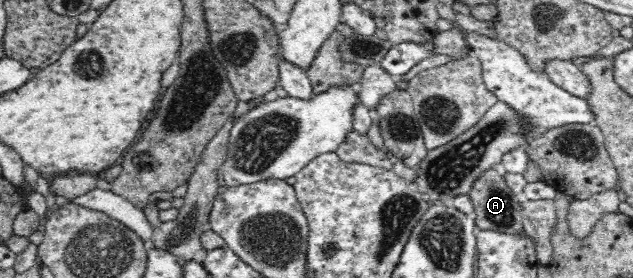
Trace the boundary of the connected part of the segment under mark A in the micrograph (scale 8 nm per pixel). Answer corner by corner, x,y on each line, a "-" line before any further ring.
494,169
484,171
468,195
474,205
477,231
524,233
521,198
506,184
502,174

